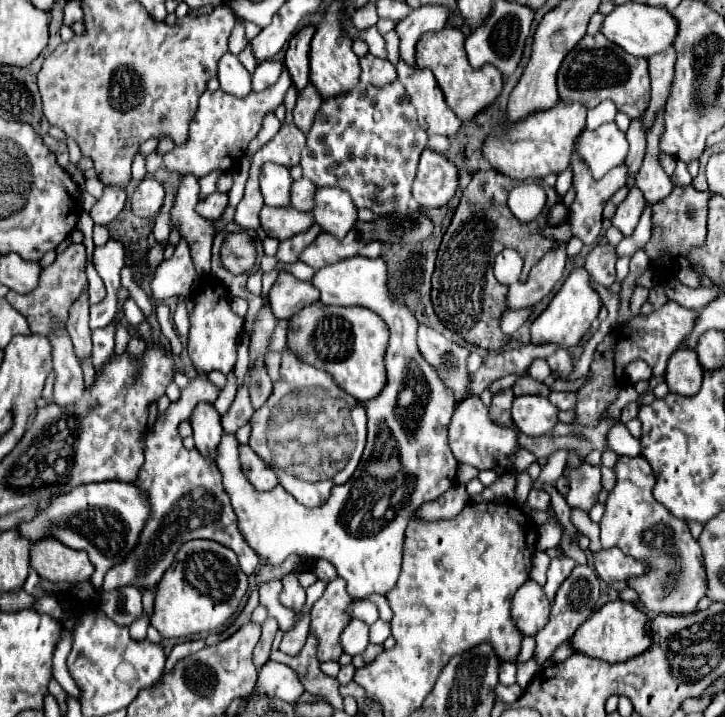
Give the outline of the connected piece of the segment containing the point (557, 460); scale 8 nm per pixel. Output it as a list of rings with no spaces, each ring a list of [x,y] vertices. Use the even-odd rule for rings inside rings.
[[[559,450],[549,457],[546,465],[542,467],[539,477],[533,486],[537,490],[541,490],[542,485],[545,483],[555,484],[557,479],[563,474],[565,463],[569,450]]]

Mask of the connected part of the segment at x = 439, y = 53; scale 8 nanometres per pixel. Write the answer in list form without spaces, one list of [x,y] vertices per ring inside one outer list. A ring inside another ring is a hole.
[[[445,27],[437,33],[425,33],[417,41],[417,65],[433,71],[439,87],[445,93],[449,107],[463,119],[473,119],[481,109],[491,105],[503,87],[503,75],[493,65],[483,65],[481,69],[473,69],[467,61],[467,53],[463,47],[465,33],[455,27]]]

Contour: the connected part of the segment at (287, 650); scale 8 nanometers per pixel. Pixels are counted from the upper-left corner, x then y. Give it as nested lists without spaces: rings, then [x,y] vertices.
[[[309,611],[305,613],[303,621],[295,629],[291,629],[291,631],[287,631],[283,635],[279,651],[283,651],[285,655],[299,655],[301,649],[303,649],[303,645],[305,645],[307,633],[309,633]]]

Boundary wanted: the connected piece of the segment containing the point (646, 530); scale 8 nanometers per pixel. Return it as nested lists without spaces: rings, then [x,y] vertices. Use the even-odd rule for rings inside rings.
[[[619,455],[615,467],[617,483],[605,501],[605,515],[599,523],[601,545],[619,547],[625,555],[635,555],[651,563],[651,571],[639,579],[629,579],[629,587],[639,593],[639,605],[651,613],[687,615],[697,611],[697,603],[705,597],[707,575],[703,553],[693,539],[687,521],[671,515],[663,505],[653,499],[655,475],[645,457]]]

